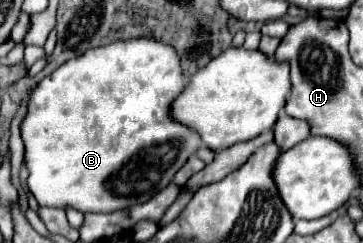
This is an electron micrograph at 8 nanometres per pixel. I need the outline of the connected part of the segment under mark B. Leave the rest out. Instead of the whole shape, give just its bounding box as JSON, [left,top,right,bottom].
[21,40,201,214]

